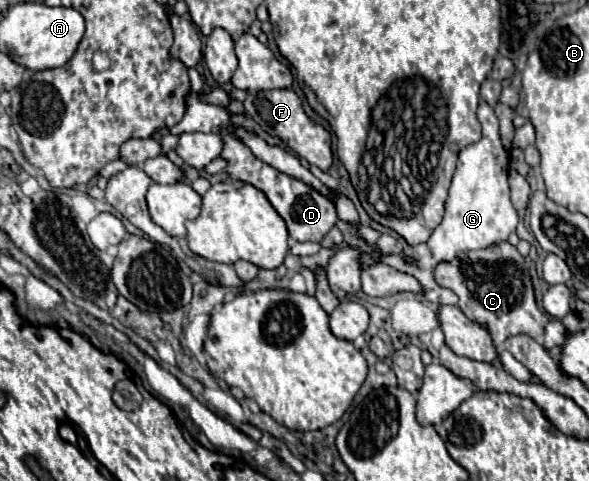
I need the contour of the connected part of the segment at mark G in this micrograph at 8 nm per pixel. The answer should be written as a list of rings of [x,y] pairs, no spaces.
[[[480,100],[478,106],[478,120],[482,124],[482,138],[476,144],[462,148],[452,178],[450,194],[446,200],[444,220],[426,242],[436,262],[452,260],[460,252],[478,250],[496,242],[504,242],[508,240],[508,234],[516,230],[518,224],[518,212],[510,202],[510,188],[508,188],[510,158],[500,142],[498,118],[484,100]]]

